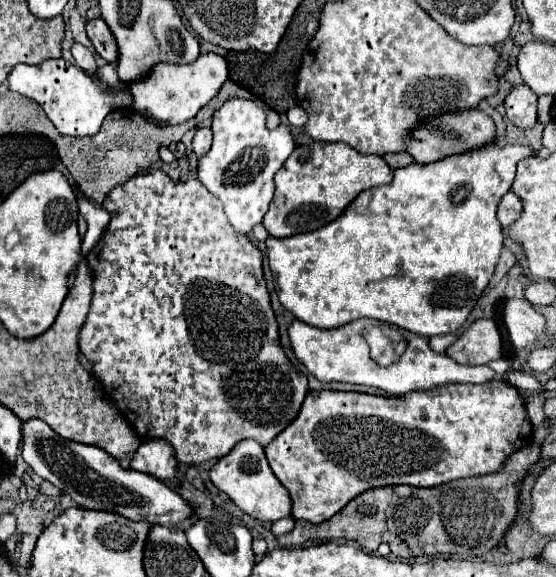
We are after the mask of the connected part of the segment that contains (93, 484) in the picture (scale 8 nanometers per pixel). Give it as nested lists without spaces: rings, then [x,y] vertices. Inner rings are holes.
[[[34,418],[22,424],[22,458],[28,466],[44,480],[52,482],[64,494],[70,494],[72,500],[90,510],[106,510],[126,516],[130,520],[148,520],[166,528],[186,530],[198,518],[192,506],[170,486],[160,482],[150,474],[136,470],[124,470],[116,458],[112,458],[102,448],[94,448],[80,442],[70,442],[58,436],[48,424]]]

